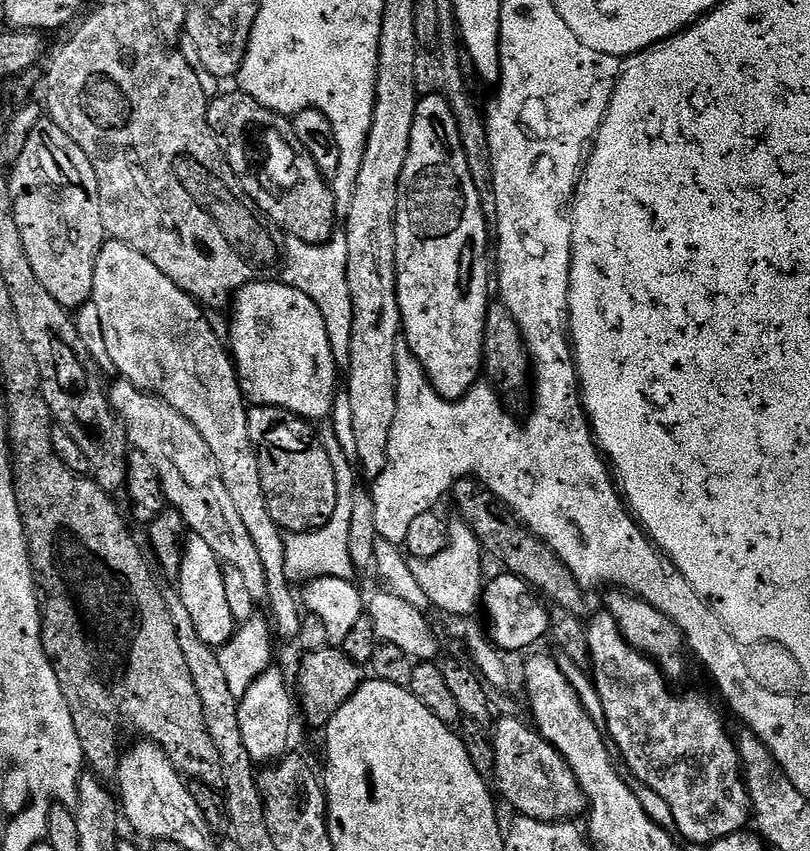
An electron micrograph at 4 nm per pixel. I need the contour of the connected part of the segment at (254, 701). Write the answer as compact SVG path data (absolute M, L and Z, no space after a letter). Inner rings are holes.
M267 668L239 700L238 730L242 734L242 746L246 746L246 754L250 754L253 765L256 766L267 766L282 760L290 752L288 739L292 736L294 692L290 687L290 680L287 680L278 668Z

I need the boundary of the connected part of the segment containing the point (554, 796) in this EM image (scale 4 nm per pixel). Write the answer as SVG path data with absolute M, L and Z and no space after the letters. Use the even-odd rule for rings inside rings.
M500 716L496 733L490 739L494 752L494 788L499 799L504 799L525 820L558 824L575 821L575 816L583 817L586 801L568 764L540 737L535 727L524 725L518 716Z

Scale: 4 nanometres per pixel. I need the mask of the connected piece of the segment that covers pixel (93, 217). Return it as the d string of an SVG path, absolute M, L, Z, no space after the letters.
M51 118L41 119L40 123L33 127L21 156L11 165L8 189L12 195L16 225L26 246L26 258L30 258L34 274L38 274L38 282L46 286L50 298L54 298L61 306L77 310L92 299L94 266L100 248L106 243L106 233L102 226L98 182L92 163L84 152L73 150L72 147L72 139Z

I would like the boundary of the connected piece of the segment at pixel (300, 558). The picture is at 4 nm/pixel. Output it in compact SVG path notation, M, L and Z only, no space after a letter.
M330 420L323 421L317 429L317 436L322 442L323 448L330 457L330 464L334 471L335 484L335 506L334 514L326 526L322 526L313 532L294 532L284 536L284 549L286 550L285 575L289 581L309 582L329 576L351 581L354 576L354 569L350 558L349 533L350 533L350 514L353 509L353 494L358 489L356 483L357 471L348 459L340 442L336 436L336 430Z

